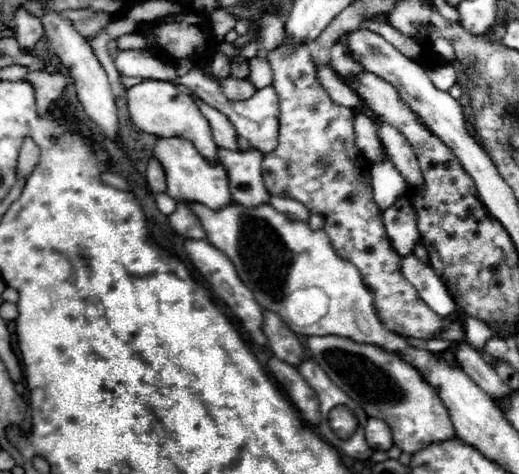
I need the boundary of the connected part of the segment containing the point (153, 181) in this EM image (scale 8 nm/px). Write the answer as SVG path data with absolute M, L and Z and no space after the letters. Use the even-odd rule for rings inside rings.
M152 157L148 161L146 179L148 179L148 185L152 191L166 191L166 175L164 175L164 169L156 157Z

